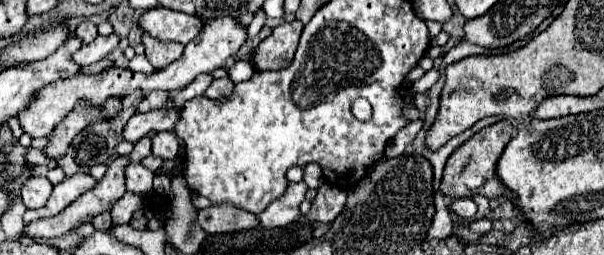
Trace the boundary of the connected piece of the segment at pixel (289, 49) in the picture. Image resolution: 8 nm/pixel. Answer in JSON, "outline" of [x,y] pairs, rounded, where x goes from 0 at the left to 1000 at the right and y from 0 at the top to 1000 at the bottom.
{"outline":[[[495,78],[472,86],[452,110],[452,133],[422,188],[422,220],[419,220],[422,275],[432,282],[432,275],[475,267],[485,243],[498,118],[502,94]]]}

